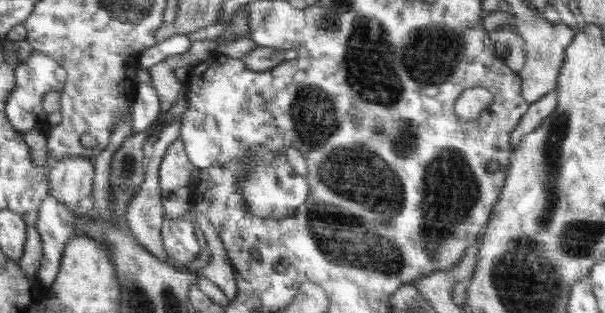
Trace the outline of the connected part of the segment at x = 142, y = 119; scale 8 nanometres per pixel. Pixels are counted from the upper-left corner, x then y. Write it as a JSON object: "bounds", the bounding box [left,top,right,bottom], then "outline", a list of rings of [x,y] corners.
{"bounds":[130,82,160,133],"outline":[[[152,82],[139,84],[139,91],[136,93],[135,100],[132,101],[131,108],[130,119],[133,133],[139,133],[154,126],[160,110],[157,90]]]}

